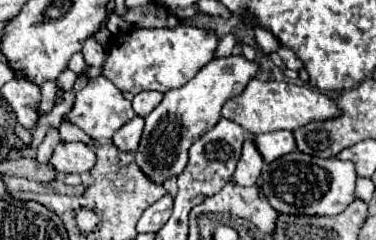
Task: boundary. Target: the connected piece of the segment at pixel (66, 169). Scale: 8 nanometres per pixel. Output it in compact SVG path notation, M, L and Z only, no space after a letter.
M59 143L51 157L51 165L59 173L87 173L95 165L97 157L85 143Z

